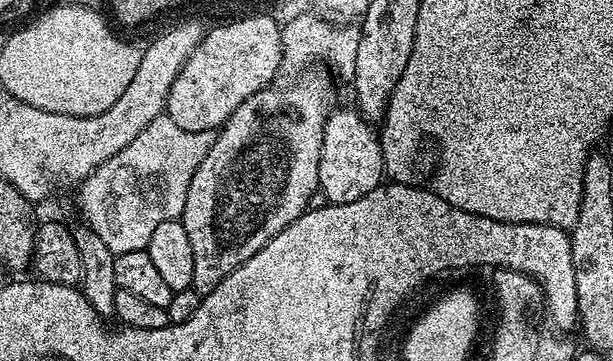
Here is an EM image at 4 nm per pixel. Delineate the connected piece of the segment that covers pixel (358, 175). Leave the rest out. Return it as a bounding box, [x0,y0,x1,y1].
[318,108,385,205]

